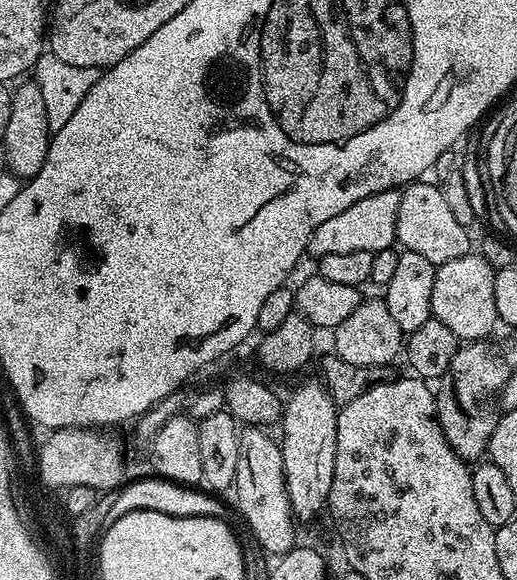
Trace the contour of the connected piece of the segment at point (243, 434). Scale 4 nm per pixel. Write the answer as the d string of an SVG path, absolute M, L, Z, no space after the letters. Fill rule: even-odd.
M246 427L239 432L240 455L236 458L236 479L232 486L234 501L246 520L249 536L259 540L267 555L281 555L295 548L295 518L290 511L290 500L286 490L282 447L269 437L262 427Z

